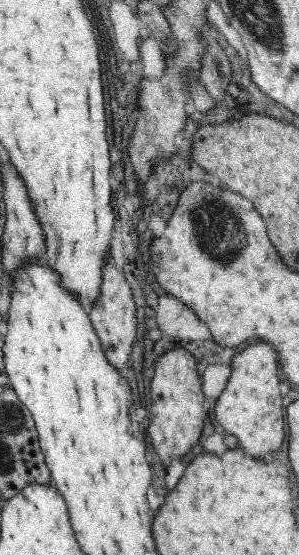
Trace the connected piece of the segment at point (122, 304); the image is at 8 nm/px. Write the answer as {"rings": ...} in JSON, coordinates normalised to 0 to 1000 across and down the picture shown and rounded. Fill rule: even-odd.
{"rings":[[[358,461],[341,483],[334,528],[324,544],[291,562],[351,632],[351,643],[378,663],[395,667],[411,663],[411,656],[438,645],[465,564],[458,564],[455,542],[445,539],[445,526],[411,495],[411,486],[391,483],[368,461]]]}

